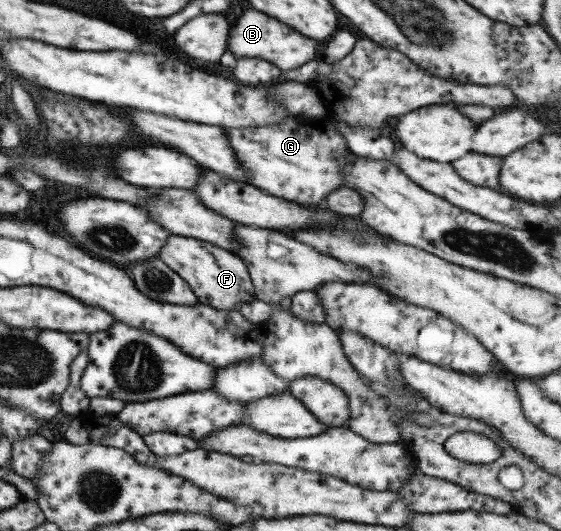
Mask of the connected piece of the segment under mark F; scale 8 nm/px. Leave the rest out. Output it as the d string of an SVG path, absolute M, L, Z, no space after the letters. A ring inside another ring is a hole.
M170 235L164 245L160 247L157 254L162 263L170 267L174 274L178 273L180 279L188 283L188 287L194 291L198 303L212 307L216 310L238 310L242 303L255 301L253 285L246 266L240 257L228 250L221 249L207 243L190 239L190 237L180 237L180 235Z

